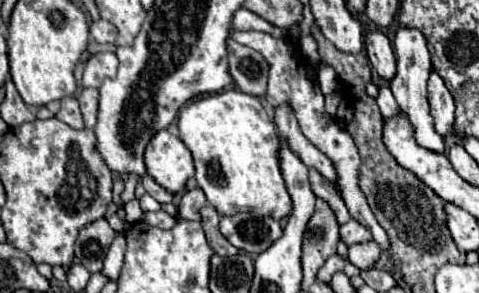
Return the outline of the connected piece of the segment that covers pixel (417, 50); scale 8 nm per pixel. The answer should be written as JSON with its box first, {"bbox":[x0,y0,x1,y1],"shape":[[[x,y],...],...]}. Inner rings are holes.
{"bbox":[377,27,445,153],"shape":[[[401,27],[395,35],[393,47],[395,47],[395,57],[397,57],[397,75],[389,83],[393,95],[391,95],[389,87],[381,87],[381,91],[379,91],[377,105],[381,109],[381,115],[385,119],[391,119],[393,115],[399,115],[403,111],[407,115],[409,123],[413,123],[413,137],[417,139],[417,145],[425,147],[429,151],[443,153],[445,151],[445,141],[433,127],[433,117],[429,113],[429,103],[427,103],[427,79],[429,79],[429,71],[431,71],[431,55],[429,55],[429,49],[427,49],[427,39],[425,39],[421,29]]]}

